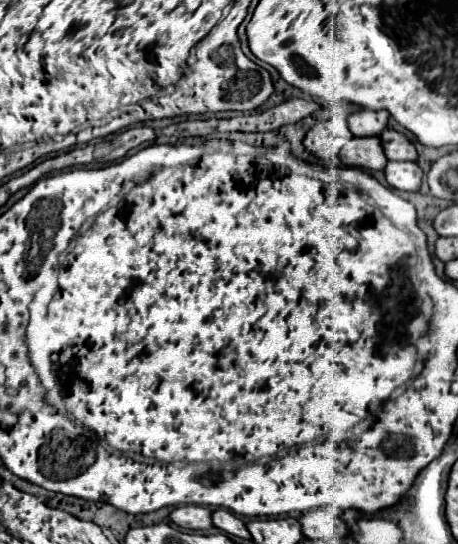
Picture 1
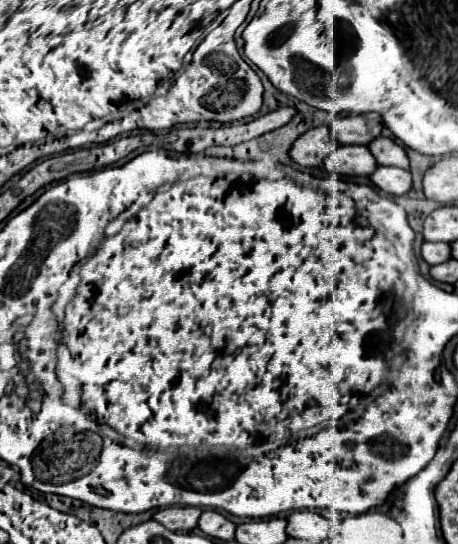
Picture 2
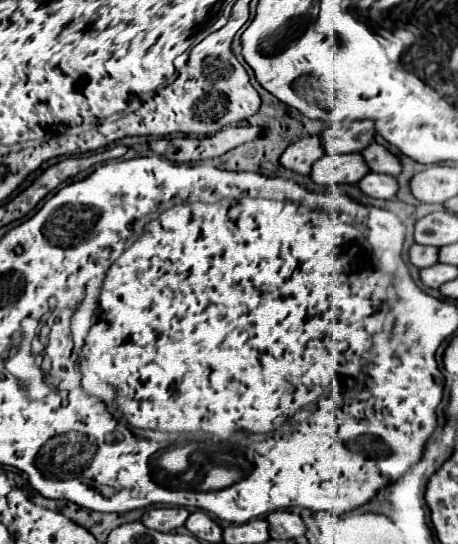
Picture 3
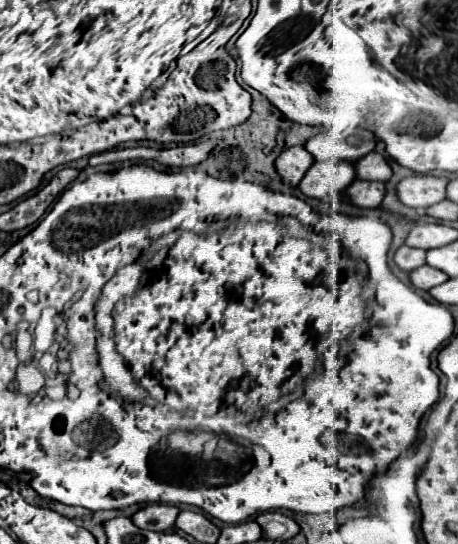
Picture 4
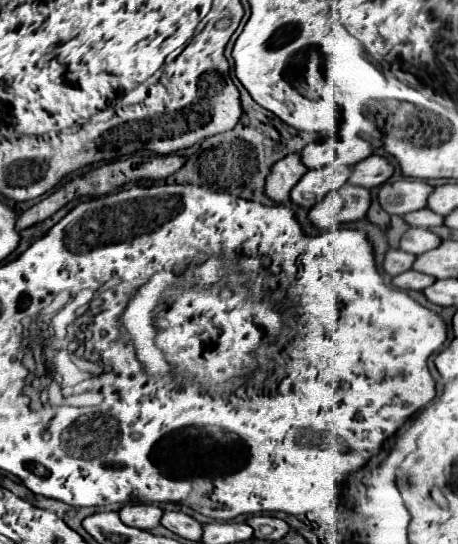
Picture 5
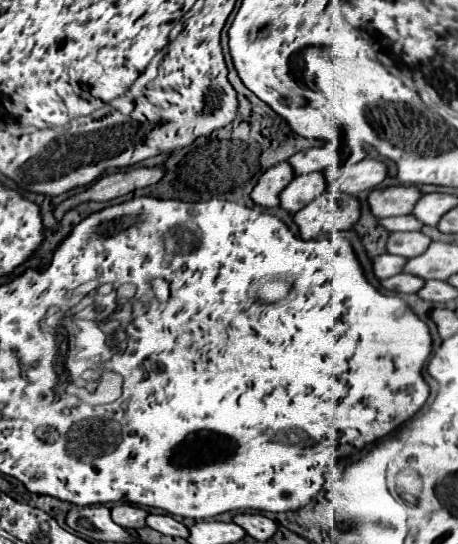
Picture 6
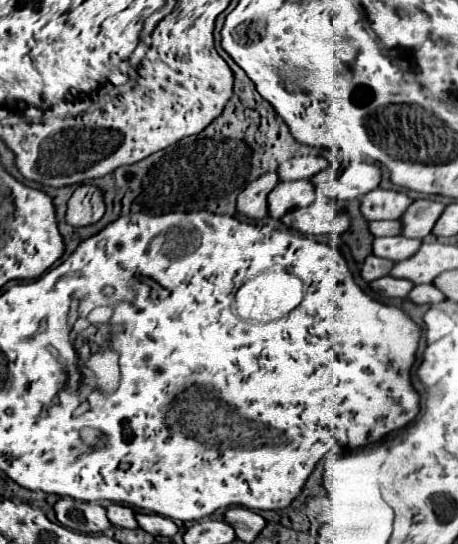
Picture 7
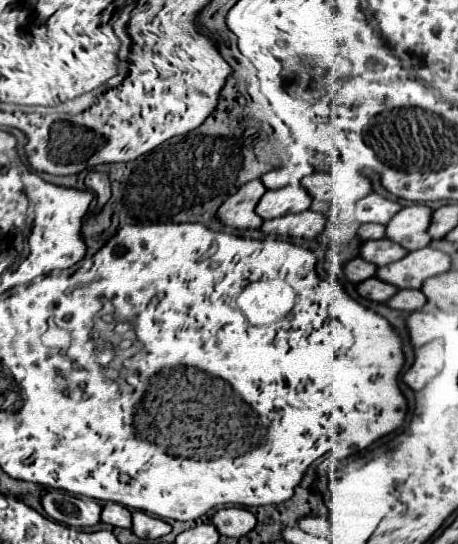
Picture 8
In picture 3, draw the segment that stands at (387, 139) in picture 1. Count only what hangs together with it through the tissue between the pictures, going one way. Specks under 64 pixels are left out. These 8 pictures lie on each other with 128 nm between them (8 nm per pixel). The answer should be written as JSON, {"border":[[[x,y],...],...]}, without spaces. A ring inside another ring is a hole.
{"border":[[[372,142],[364,152],[362,152],[364,160],[366,160],[366,166],[370,172],[376,172],[376,174],[388,174],[388,176],[398,176],[402,166],[400,166],[400,160],[390,154],[384,146]]]}

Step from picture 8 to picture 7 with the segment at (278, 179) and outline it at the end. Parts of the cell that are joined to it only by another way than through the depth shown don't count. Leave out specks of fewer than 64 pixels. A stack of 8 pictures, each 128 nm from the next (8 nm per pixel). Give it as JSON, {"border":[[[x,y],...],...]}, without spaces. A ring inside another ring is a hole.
{"border":[[[300,156],[300,158],[292,158],[284,164],[280,164],[280,168],[276,172],[280,176],[280,182],[292,182],[292,180],[312,178],[314,174],[318,174],[324,168],[328,168],[326,158],[322,158],[322,156]]]}

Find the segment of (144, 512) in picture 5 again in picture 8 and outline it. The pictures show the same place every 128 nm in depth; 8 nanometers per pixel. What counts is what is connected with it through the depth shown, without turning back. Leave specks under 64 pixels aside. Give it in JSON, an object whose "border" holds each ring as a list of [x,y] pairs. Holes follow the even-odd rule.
{"border":[[[114,502],[104,504],[100,520],[106,522],[106,524],[112,524],[112,526],[120,526],[120,528],[132,528],[130,510],[124,508],[124,506],[120,506],[120,504],[114,504]]]}

